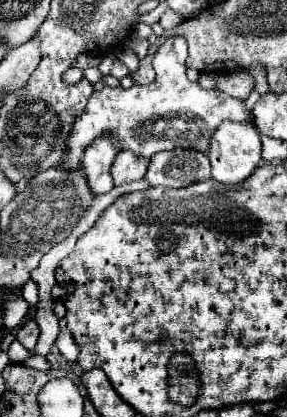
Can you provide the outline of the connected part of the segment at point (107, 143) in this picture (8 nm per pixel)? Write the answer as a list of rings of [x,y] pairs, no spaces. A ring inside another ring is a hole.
[[[107,135],[97,137],[87,147],[87,151],[83,155],[81,169],[85,171],[87,185],[89,185],[91,193],[99,195],[99,193],[107,193],[113,189],[111,165],[115,161],[115,155],[117,155],[117,149],[113,147],[113,141]]]

